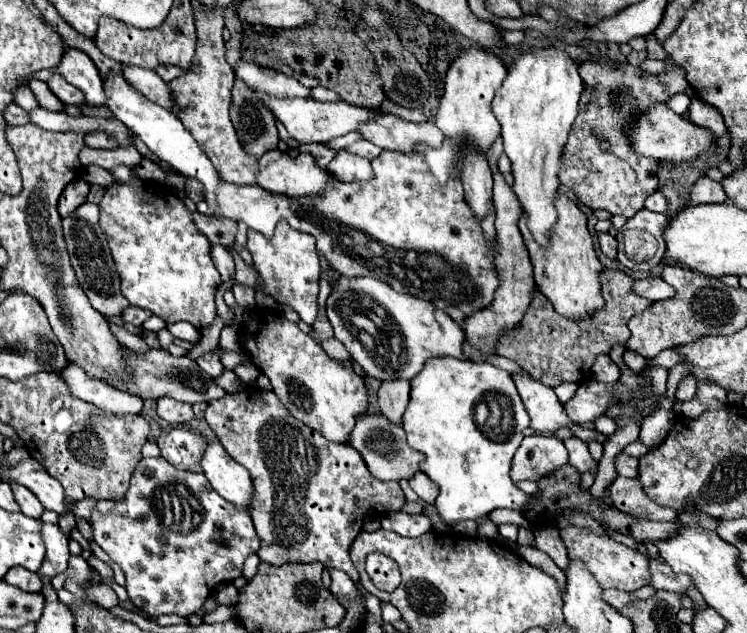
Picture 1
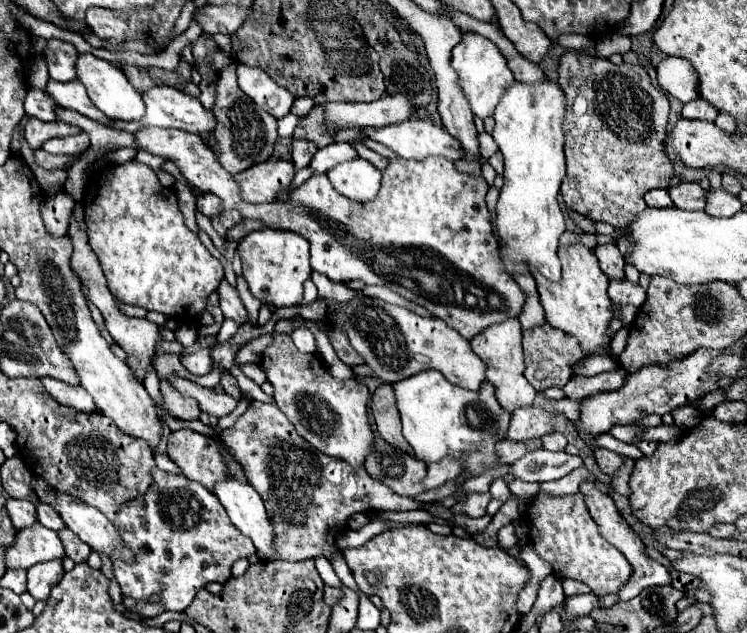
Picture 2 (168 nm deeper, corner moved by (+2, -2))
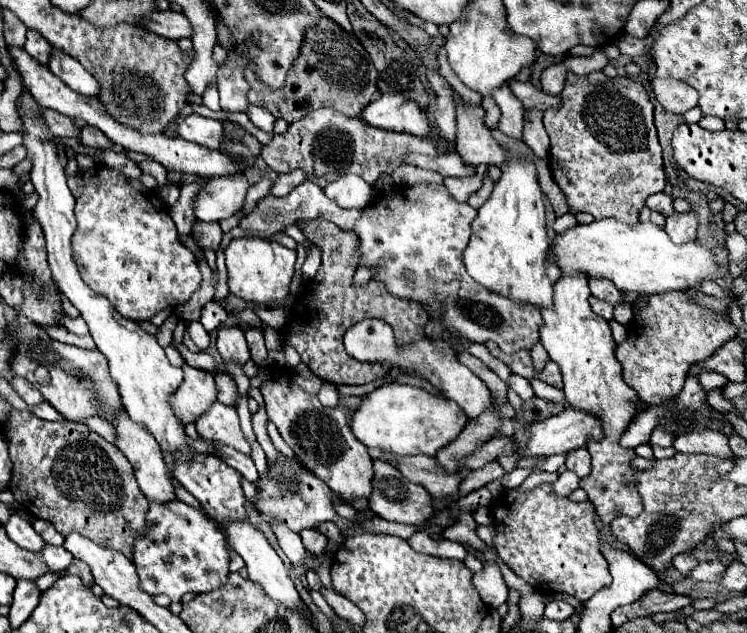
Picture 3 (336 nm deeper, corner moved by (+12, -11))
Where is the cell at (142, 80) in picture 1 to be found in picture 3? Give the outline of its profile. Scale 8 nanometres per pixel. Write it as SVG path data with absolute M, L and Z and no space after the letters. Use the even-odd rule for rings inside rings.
M192 113L178 121L178 137L204 145L208 149L218 149L224 141L224 127L220 121Z

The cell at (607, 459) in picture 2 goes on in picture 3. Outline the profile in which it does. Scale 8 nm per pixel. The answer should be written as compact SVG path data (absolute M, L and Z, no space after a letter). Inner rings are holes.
M578 447L570 453L566 453L566 467L568 471L574 471L578 477L586 477L590 473L590 455L584 447Z

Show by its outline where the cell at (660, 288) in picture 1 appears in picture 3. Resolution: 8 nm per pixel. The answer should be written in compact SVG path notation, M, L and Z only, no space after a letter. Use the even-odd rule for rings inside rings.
M590 295L590 297L588 297L588 303L590 303L590 307L592 307L592 311L594 311L596 315L604 317L606 321L612 321L612 311L614 311L614 307L612 307L612 305L608 305L608 303L600 301L600 299L596 299L594 295Z

